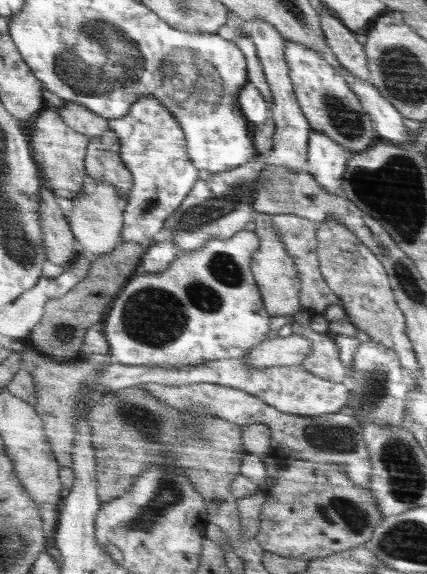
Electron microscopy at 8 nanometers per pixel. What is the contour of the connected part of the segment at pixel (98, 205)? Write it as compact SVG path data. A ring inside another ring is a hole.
M94 183L95 191L91 195L84 193L76 194L73 201L73 213L71 213L70 223L72 231L79 239L84 250L97 254L97 258L103 254L110 254L115 247L118 246L120 238L122 238L122 230L124 214L123 210L117 206L117 202L121 202L121 194L115 189L111 183Z

